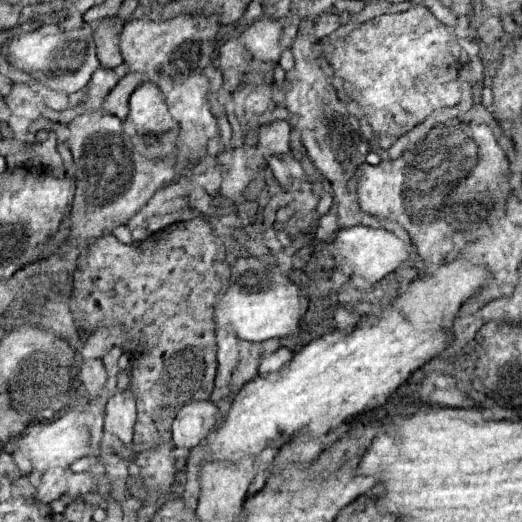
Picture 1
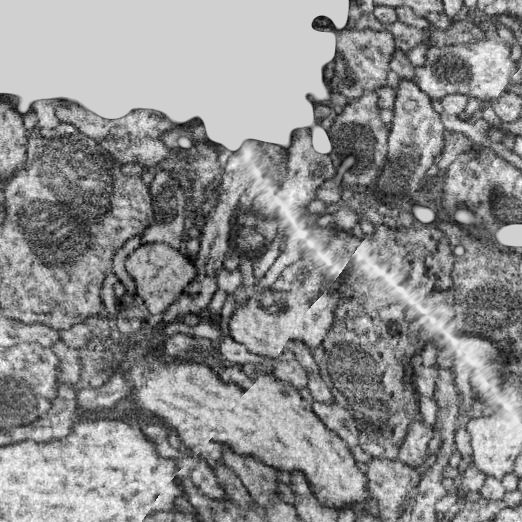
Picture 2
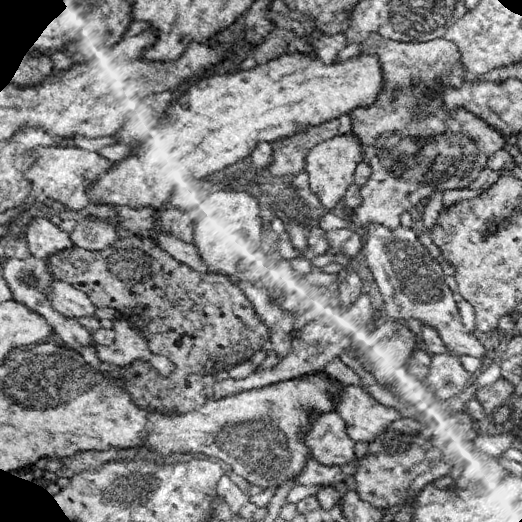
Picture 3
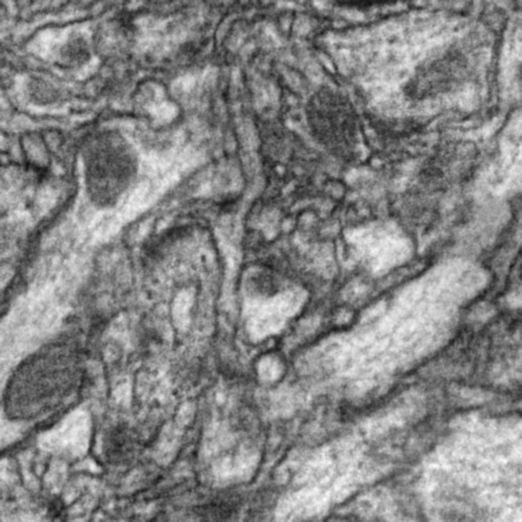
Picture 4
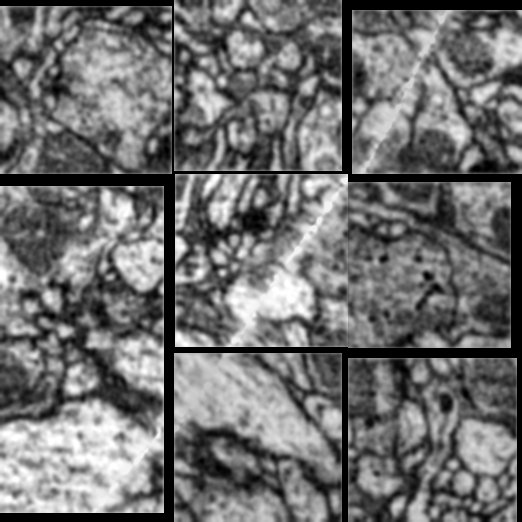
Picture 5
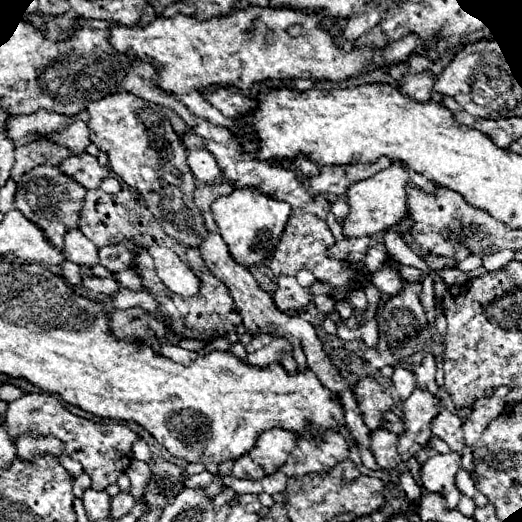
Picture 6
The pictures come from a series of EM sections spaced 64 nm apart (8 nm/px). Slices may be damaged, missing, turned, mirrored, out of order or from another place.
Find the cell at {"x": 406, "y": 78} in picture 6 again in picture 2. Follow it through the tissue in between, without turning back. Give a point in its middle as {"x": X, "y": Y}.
{"x": 72, "y": 362}

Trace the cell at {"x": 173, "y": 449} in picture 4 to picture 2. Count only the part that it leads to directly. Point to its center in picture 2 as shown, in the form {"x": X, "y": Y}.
{"x": 389, "y": 481}

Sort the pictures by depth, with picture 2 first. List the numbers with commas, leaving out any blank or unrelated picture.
2, 5, 1, 3, 4, 6

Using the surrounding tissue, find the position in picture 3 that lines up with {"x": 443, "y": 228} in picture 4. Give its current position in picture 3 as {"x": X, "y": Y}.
{"x": 390, "y": 122}

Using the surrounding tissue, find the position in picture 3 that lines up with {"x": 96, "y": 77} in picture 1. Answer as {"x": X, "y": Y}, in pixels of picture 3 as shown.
{"x": 325, "y": 504}

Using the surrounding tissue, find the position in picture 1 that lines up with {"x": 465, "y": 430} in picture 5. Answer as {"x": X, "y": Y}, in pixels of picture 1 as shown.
{"x": 67, "y": 431}

